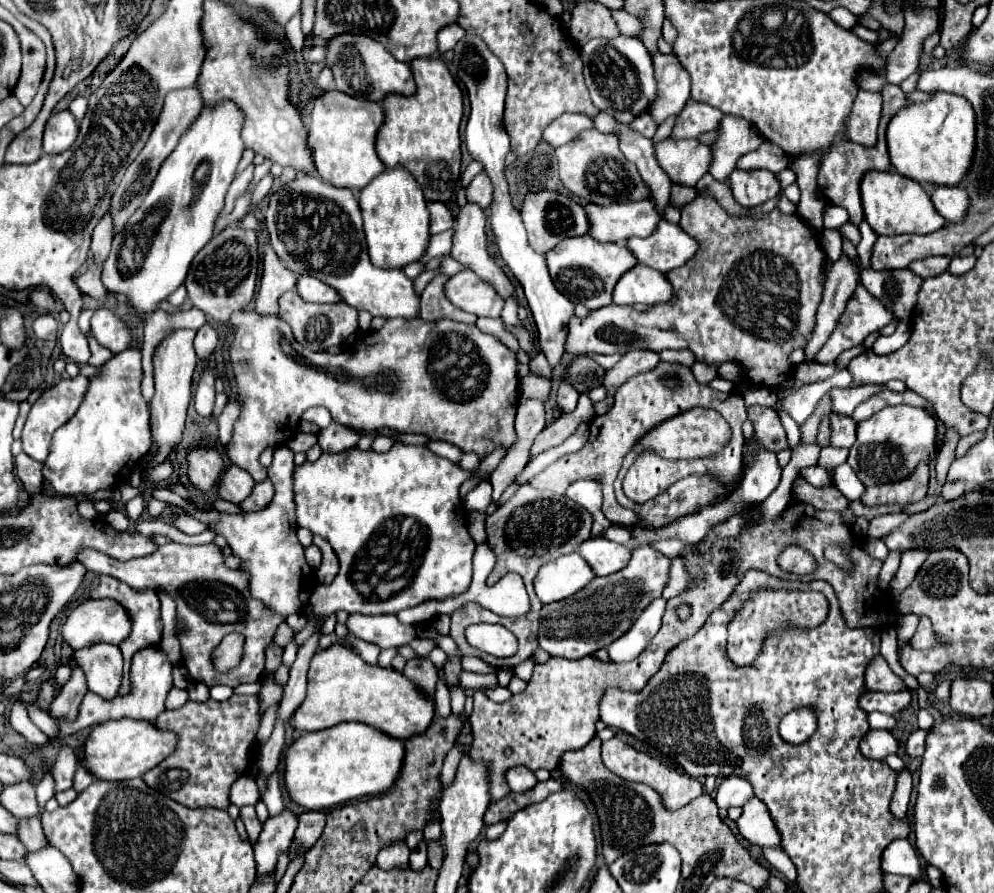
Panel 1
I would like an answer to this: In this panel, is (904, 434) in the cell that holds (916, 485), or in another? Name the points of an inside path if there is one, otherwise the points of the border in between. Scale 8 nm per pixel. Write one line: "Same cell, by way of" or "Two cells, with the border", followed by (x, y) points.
Two cells, with the border (866, 488), (894, 483), (895, 481), (907, 478), (920, 462), (930, 458), (930, 454), (934, 451), (934, 440), (937, 438)

